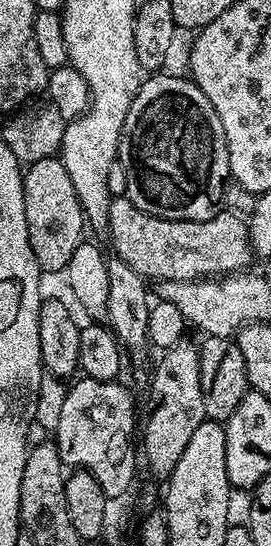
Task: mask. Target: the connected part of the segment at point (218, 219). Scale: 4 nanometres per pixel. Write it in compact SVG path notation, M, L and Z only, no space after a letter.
M115 196L107 234L114 257L125 260L144 280L193 281L238 274L246 271L253 259L248 223L234 212L220 212L200 222L178 222L141 212L126 196Z

